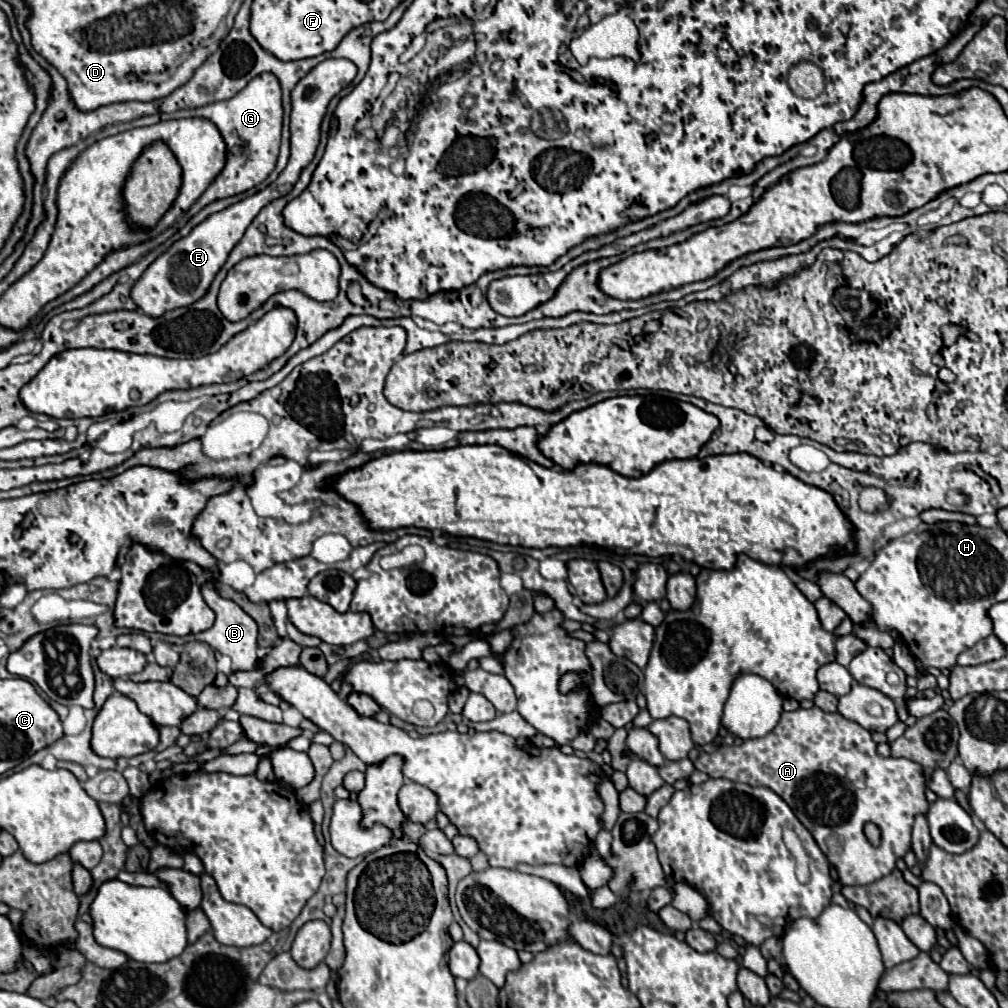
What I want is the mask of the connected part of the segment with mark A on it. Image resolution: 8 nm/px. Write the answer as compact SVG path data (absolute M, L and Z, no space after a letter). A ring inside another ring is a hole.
M818 707L782 713L780 723L772 733L760 739L748 739L742 745L722 745L714 753L702 753L694 765L714 779L730 779L752 787L762 785L784 797L800 823L812 833L818 847L826 853L828 861L838 869L842 885L868 885L888 875L896 867L896 859L902 859L912 849L910 829L916 815L928 815L930 807L924 797L926 781L920 765L908 759L880 757L870 731L838 713L824 713ZM866 823L874 823L880 829L878 847L870 845L864 833Z

